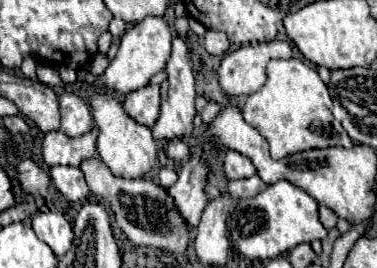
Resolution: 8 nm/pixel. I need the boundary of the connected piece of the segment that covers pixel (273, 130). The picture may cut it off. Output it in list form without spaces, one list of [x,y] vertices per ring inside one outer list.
[[[295,58],[271,60],[267,66],[267,76],[269,78],[265,86],[247,96],[247,102],[243,106],[243,118],[247,124],[257,128],[259,134],[269,142],[271,158],[279,160],[311,148],[353,146],[347,132],[341,128],[341,124],[335,122],[331,114],[331,96],[315,66]]]

